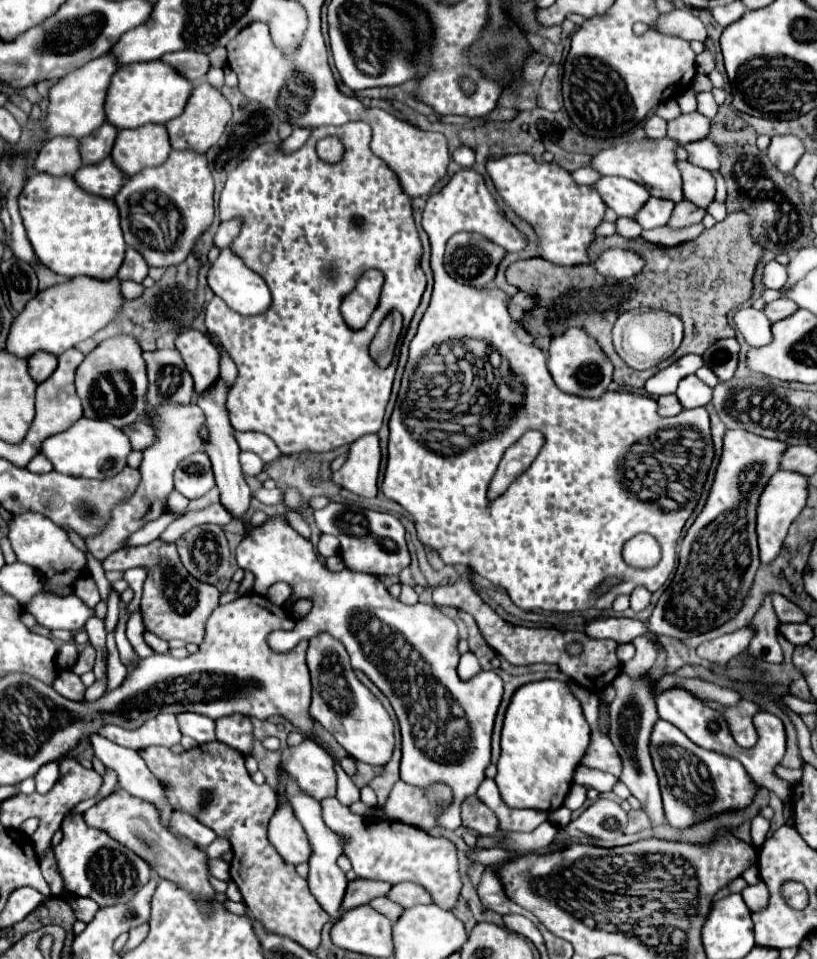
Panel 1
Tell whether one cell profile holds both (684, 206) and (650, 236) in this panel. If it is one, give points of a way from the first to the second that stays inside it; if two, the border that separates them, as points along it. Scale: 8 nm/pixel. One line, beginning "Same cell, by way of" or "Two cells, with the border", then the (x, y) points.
Two cells, with the border (667, 224), (668, 227), (671, 227), (673, 230), (678, 230), (684, 227), (691, 227), (692, 225), (696, 225), (696, 223), (701, 223)

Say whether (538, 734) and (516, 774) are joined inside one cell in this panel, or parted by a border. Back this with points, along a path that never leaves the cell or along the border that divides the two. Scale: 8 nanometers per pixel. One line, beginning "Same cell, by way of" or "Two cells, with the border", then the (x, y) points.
Same cell, by way of (530, 755)

